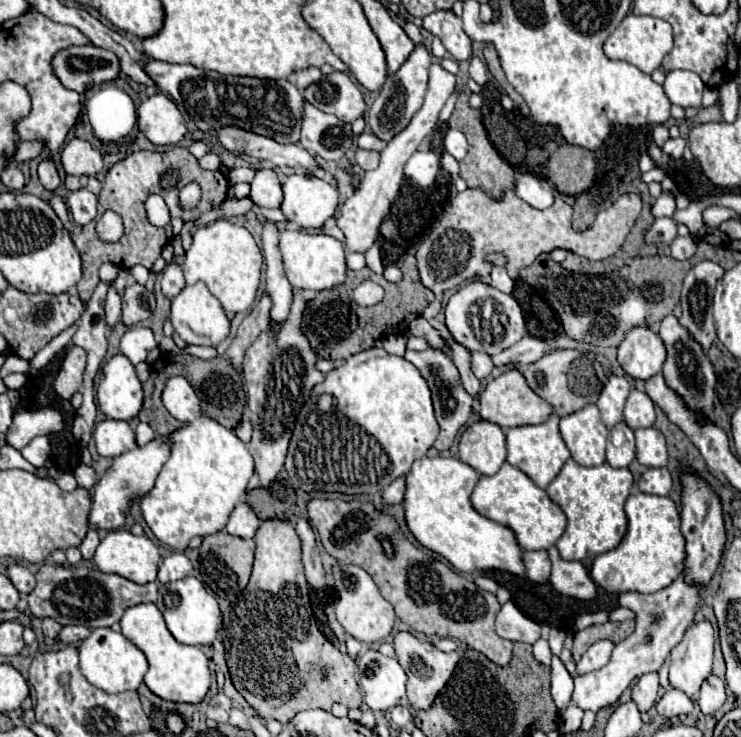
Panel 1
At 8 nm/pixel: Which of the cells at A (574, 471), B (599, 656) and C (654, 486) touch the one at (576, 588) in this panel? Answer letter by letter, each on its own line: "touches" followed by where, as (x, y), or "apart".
A: touches (569, 560)
B: apart
C: apart

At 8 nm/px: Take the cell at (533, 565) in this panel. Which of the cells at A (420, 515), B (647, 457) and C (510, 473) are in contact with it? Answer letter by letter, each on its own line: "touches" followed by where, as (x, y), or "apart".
A: touches (523, 563)
B: apart
C: touches (534, 550)

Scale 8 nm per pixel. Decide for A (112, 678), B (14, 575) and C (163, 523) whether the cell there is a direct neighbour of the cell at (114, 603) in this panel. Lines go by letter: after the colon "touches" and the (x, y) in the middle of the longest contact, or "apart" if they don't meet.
A: touches (100, 627)
B: touches (35, 584)
C: apart

